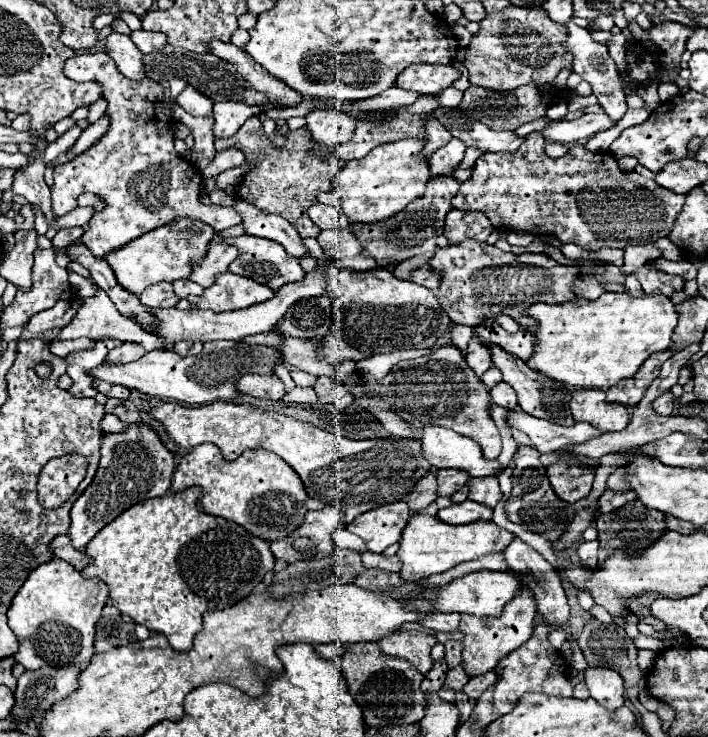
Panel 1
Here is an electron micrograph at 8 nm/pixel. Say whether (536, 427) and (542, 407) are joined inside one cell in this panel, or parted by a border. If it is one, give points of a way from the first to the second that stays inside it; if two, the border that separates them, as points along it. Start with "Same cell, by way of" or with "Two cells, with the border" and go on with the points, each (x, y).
Two cells, with the border (518, 408), (522, 409), (526, 414), (534, 416), (534, 418), (551, 420), (556, 424), (571, 426), (575, 421)

